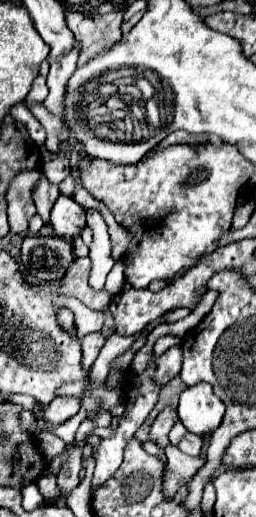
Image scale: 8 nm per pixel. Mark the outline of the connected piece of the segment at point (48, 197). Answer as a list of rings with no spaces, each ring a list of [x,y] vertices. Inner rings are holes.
[[[42,178],[40,184],[34,188],[34,204],[46,224],[50,224],[50,212],[52,212],[54,202],[58,200],[58,196],[60,196],[58,186],[50,184],[46,178]]]

